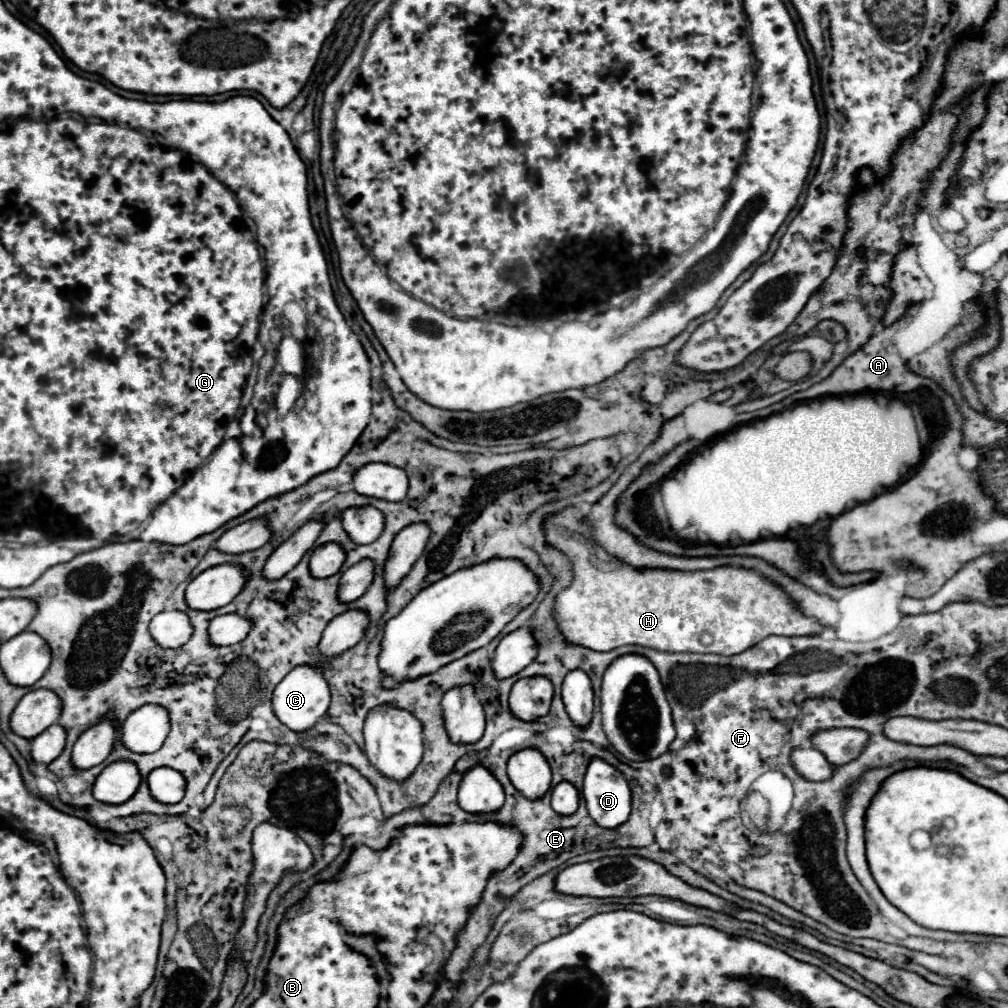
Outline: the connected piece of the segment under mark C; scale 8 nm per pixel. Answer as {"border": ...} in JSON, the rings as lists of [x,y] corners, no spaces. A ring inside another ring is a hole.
{"border":[[[300,665],[294,667],[274,689],[272,693],[272,709],[274,715],[292,731],[304,733],[316,725],[318,719],[326,715],[330,703],[330,685],[324,679],[324,673],[318,667],[310,665]]]}

